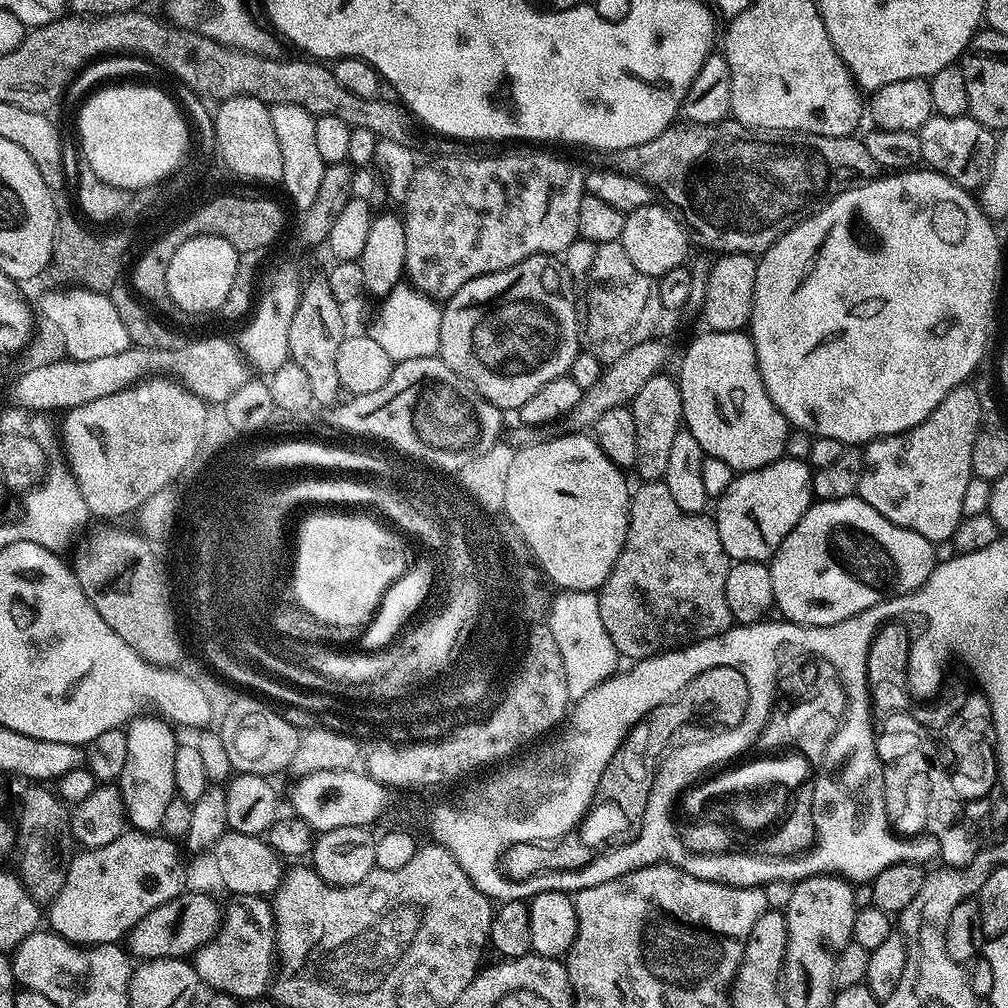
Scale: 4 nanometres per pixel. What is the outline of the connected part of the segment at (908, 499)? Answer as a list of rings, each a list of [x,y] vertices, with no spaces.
[[[971,383],[959,384],[925,420],[914,426],[909,432],[899,436],[886,436],[871,441],[863,449],[864,469],[860,479],[860,499],[865,500],[878,514],[882,514],[890,522],[902,526],[906,530],[914,530],[914,534],[922,534],[922,538],[933,542],[951,540],[954,530],[958,530],[962,514],[962,497],[966,494],[966,486],[973,478],[972,455],[974,442],[982,431],[978,394]]]

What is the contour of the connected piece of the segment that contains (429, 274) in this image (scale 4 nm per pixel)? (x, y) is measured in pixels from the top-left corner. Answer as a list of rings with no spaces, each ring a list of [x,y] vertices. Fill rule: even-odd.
[[[524,146],[521,152],[504,152],[501,156],[440,156],[429,164],[421,163],[417,167],[412,181],[408,183],[408,196],[402,201],[402,215],[404,217],[404,229],[406,230],[406,262],[404,271],[411,283],[419,288],[427,296],[437,301],[447,301],[470,278],[478,278],[482,274],[494,274],[498,270],[506,270],[534,254],[563,254],[569,246],[578,239],[578,206],[585,196],[584,178],[585,169],[580,169],[572,160],[564,156],[555,156],[552,152],[543,152],[540,146]]]

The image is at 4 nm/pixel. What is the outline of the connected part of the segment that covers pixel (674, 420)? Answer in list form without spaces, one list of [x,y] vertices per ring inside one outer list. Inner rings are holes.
[[[661,374],[650,378],[642,390],[633,398],[631,405],[634,414],[634,430],[638,434],[638,454],[634,465],[634,472],[641,477],[641,481],[663,480],[666,465],[670,459],[670,449],[674,446],[674,438],[682,430],[684,411],[682,410],[682,394],[680,385],[668,374]]]

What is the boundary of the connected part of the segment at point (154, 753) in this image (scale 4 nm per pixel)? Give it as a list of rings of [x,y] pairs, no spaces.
[[[142,714],[126,728],[129,758],[118,779],[127,823],[135,831],[156,834],[161,831],[166,806],[176,796],[174,786],[174,754],[178,737],[167,721],[152,714]]]

